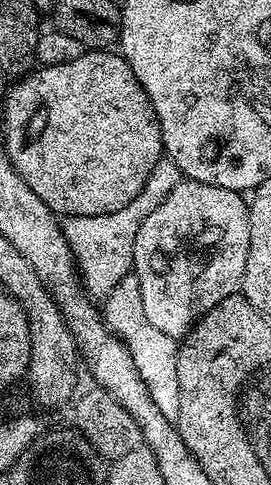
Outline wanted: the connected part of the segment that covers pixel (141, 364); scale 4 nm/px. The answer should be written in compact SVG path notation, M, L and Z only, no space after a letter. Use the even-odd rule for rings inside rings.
M134 275L123 277L118 287L110 295L107 302L106 321L109 326L122 338L129 352L132 353L133 361L136 364L138 375L141 376L150 398L158 405L162 415L171 419L180 416L180 387L178 385L178 357L180 351L177 338L170 335L162 335L158 327L146 319L142 307L142 291L140 281ZM112 301L112 302L111 302Z

